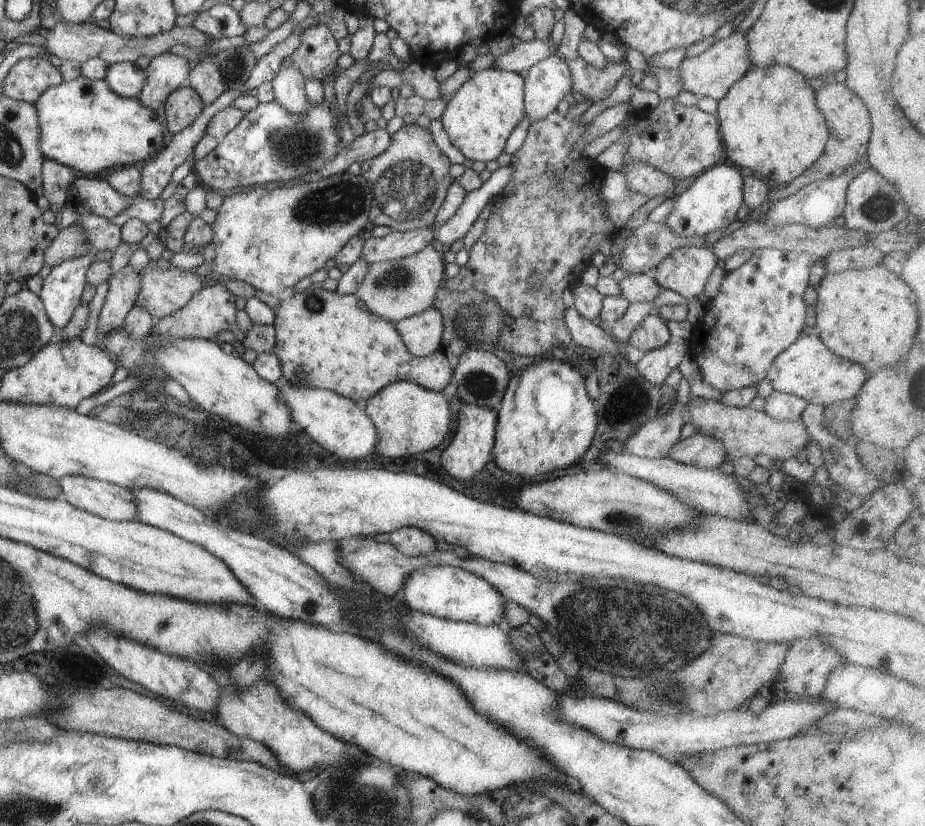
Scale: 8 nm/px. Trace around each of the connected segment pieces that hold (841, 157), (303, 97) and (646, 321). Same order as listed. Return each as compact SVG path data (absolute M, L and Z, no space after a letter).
M838 81L833 84L825 84L819 90L815 90L817 107L825 116L829 130L829 139L824 152L816 159L802 174L799 174L787 185L777 186L770 190L770 201L779 201L787 196L798 192L802 187L814 184L814 182L827 177L839 177L843 175L852 165L864 160L871 137L873 124L871 114L866 103L852 92L844 83Z
M281 68L272 80L272 89L276 102L290 114L304 116L304 112L310 108L311 101L305 92L304 74L301 74L298 68Z
M657 313L646 315L634 327L628 343L644 353L659 349L673 339L666 324L666 320Z

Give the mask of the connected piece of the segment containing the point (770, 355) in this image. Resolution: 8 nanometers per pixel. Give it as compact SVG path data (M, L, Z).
M763 248L754 250L742 266L727 271L720 290L711 298L710 307L706 308L702 320L693 325L688 341L689 355L698 364L705 384L725 393L756 386L762 379L767 378L774 358L790 346L805 327L807 306L802 296L809 286L808 277L815 259L810 253Z

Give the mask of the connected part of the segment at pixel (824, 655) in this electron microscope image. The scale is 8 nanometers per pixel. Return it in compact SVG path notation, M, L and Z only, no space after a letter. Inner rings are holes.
M800 639L795 644L790 644L784 662L779 666L778 680L784 682L784 690L788 697L822 697L823 690L830 672L840 663L846 663L836 649L825 645L819 639Z

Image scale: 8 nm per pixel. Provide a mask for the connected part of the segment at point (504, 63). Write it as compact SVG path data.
M533 39L530 42L520 42L520 44L512 46L508 52L504 52L502 56L495 57L495 65L492 68L520 73L523 70L529 70L540 60L551 56L557 48L558 46L552 39Z

